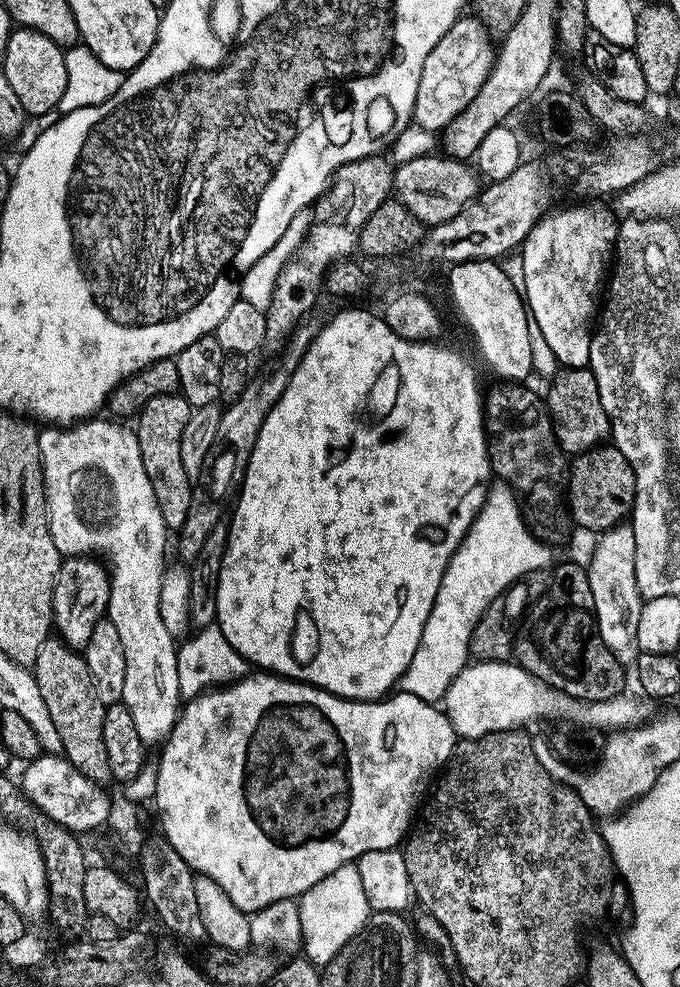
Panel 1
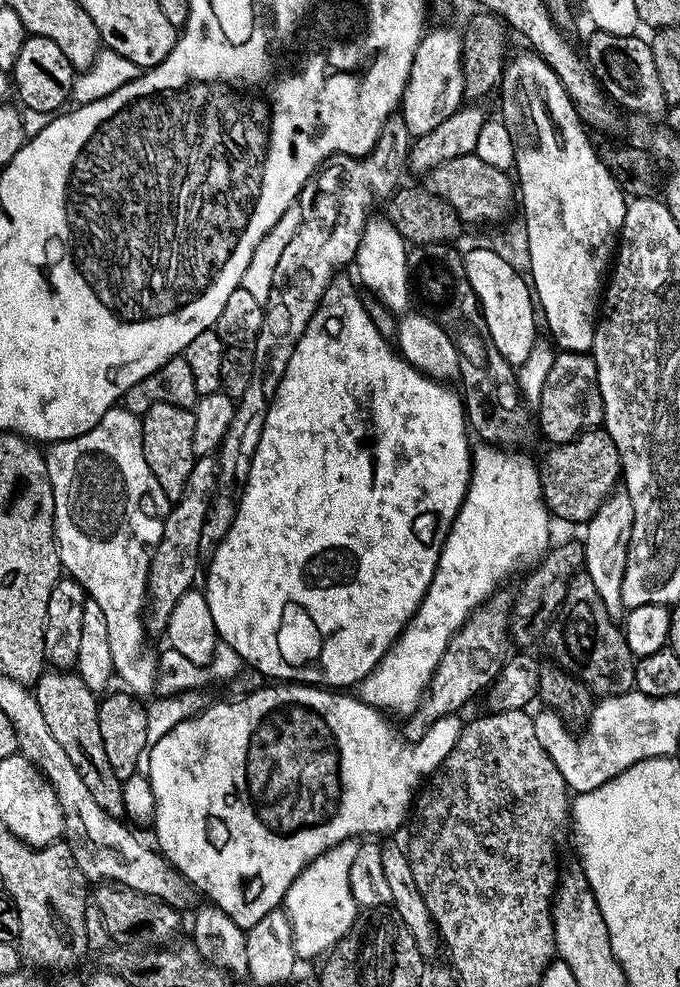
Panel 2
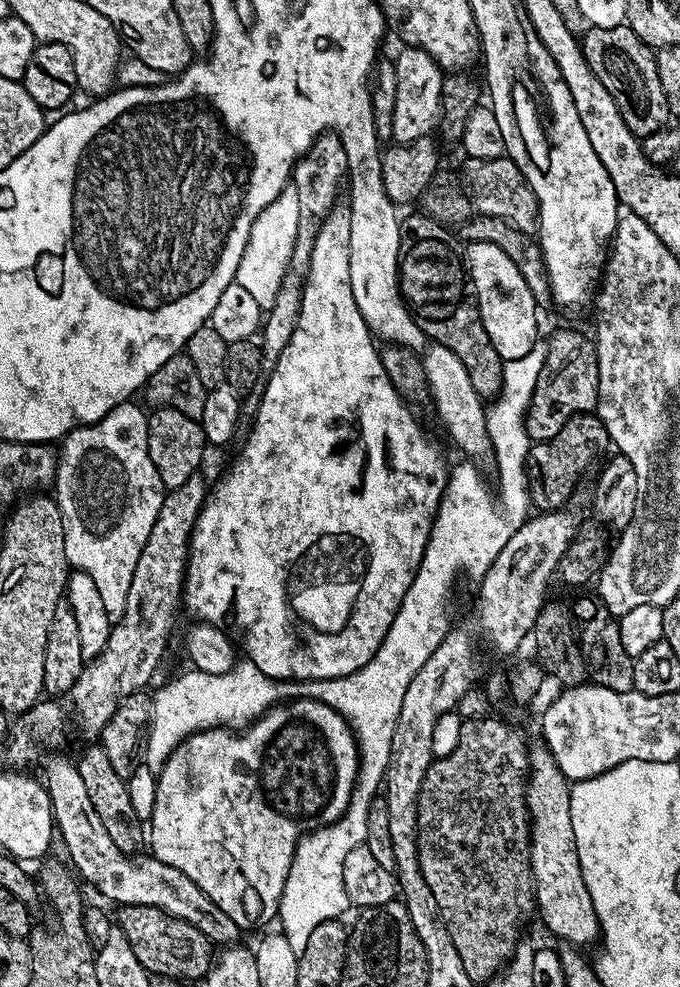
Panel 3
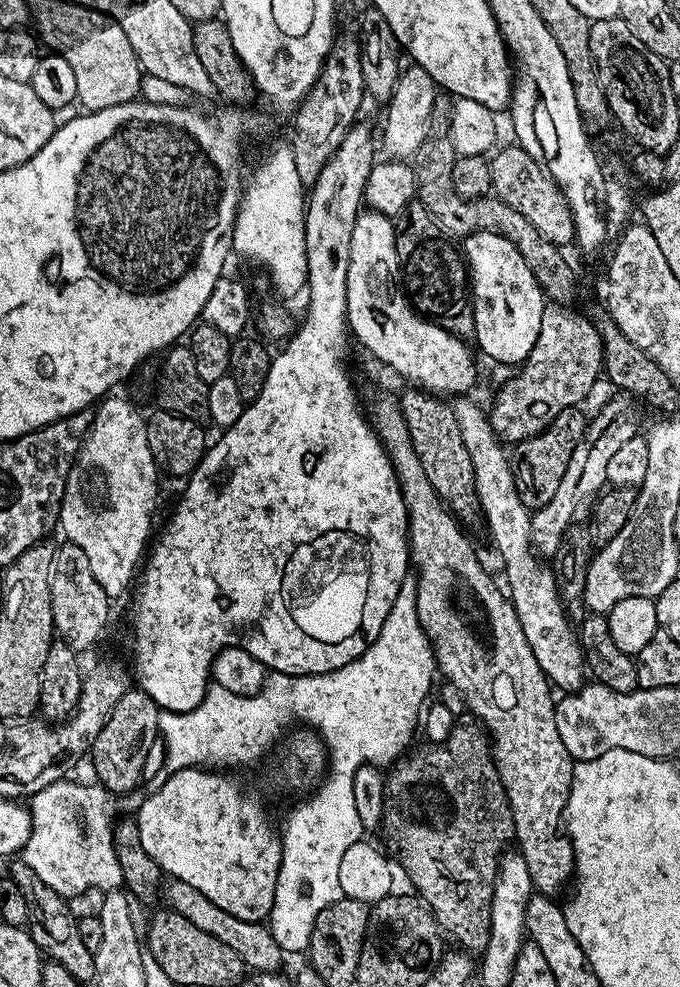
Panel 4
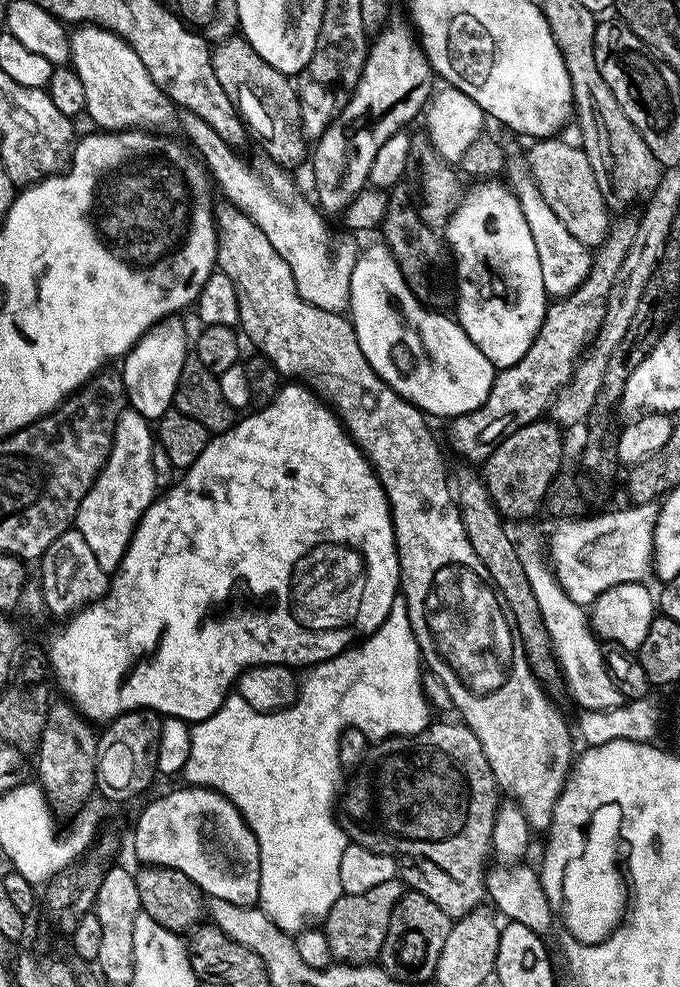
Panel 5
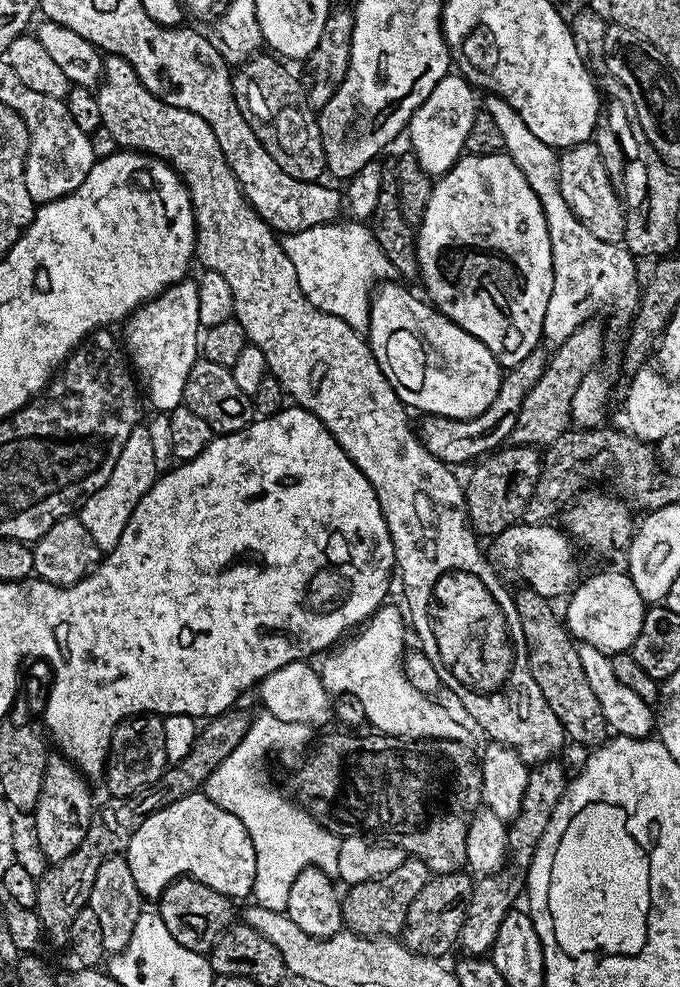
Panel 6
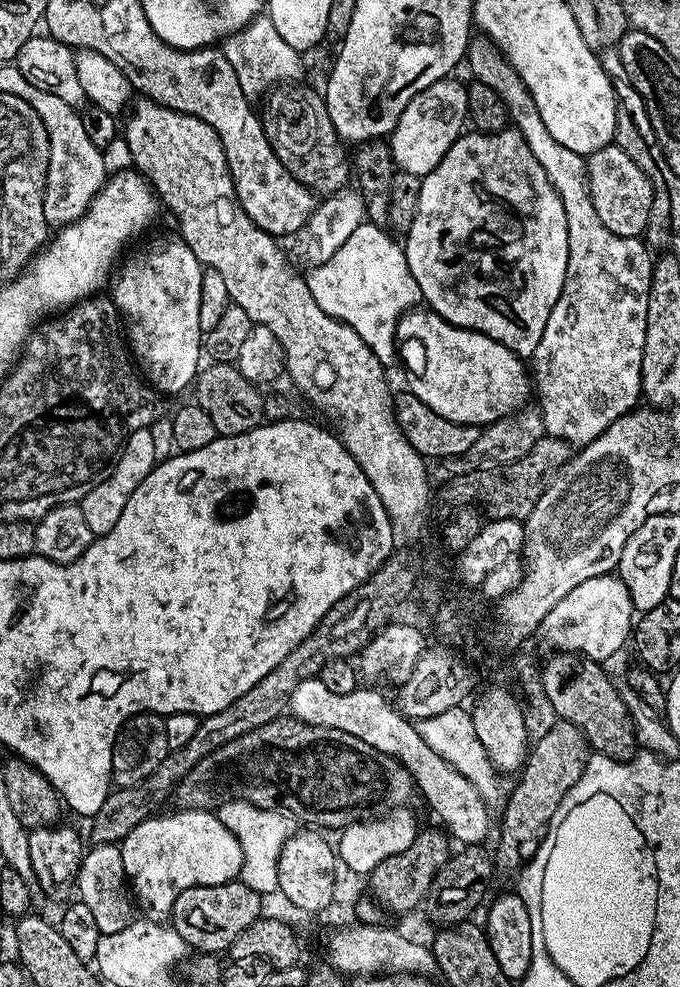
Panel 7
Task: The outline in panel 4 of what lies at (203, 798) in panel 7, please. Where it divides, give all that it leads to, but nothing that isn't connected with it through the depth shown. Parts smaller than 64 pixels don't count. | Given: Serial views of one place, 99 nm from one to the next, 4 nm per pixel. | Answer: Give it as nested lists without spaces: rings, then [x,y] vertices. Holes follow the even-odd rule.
[[[457,723],[443,742],[395,761],[393,772],[386,776],[386,815],[382,832],[396,843],[400,860],[417,888],[419,899],[430,909],[432,919],[460,943],[457,945],[461,949],[482,954],[490,942],[490,902],[496,869],[514,833],[512,811],[496,763],[492,761],[489,737],[479,723],[471,723]]]

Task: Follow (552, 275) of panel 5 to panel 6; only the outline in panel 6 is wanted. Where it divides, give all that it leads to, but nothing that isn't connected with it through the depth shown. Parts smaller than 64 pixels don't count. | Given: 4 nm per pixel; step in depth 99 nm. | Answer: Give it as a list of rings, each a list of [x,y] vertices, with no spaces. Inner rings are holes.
[[[492,94],[488,101],[483,101],[483,111],[494,118],[498,131],[502,133],[503,151],[526,174],[530,190],[538,194],[542,210],[546,214],[546,226],[550,234],[552,247],[552,293],[550,302],[546,302],[543,343],[551,346],[560,345],[580,326],[593,319],[607,304],[616,304],[616,308],[625,318],[631,317],[640,301],[641,285],[636,285],[637,257],[620,244],[602,242],[590,234],[590,230],[570,210],[566,198],[560,189],[560,162],[557,149],[530,134],[530,126],[522,122],[518,110],[509,106],[507,100],[499,94]]]

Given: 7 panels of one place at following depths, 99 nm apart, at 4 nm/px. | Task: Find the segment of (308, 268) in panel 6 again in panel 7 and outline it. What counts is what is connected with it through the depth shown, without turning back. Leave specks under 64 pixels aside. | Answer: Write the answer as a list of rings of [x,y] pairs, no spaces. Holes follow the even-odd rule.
[[[365,222],[342,242],[338,254],[325,264],[315,265],[306,279],[314,302],[341,324],[348,324],[374,350],[380,363],[388,366],[398,356],[396,322],[405,312],[415,309],[422,297],[418,282],[408,269],[403,247],[397,237],[379,224]]]

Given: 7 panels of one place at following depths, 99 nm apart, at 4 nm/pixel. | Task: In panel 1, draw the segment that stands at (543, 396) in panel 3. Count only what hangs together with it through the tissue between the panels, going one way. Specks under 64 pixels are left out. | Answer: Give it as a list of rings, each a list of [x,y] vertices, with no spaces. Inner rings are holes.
[[[561,367],[550,380],[546,403],[552,416],[552,425],[556,431],[556,440],[568,454],[588,452],[591,448],[601,447],[609,439],[612,422],[602,406],[602,398],[598,394],[598,382],[592,369]]]

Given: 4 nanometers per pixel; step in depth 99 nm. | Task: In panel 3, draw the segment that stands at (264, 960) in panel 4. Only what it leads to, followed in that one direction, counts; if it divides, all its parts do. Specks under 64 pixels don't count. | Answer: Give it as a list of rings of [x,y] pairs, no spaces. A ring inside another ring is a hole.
[[[71,759],[50,761],[44,768],[44,776],[55,817],[55,831],[59,839],[60,836],[64,839],[64,848],[69,856],[67,859],[85,885],[93,884],[106,899],[113,900],[116,906],[133,904],[157,907],[174,918],[190,922],[213,945],[232,946],[239,941],[237,938],[241,936],[242,930],[237,923],[224,910],[218,910],[212,899],[194,882],[190,882],[182,870],[166,866],[166,862],[151,854],[123,852],[114,846],[114,842],[110,842],[106,826],[102,826],[98,814],[94,814],[94,806],[90,806],[90,794],[86,794],[82,774],[78,774]]]

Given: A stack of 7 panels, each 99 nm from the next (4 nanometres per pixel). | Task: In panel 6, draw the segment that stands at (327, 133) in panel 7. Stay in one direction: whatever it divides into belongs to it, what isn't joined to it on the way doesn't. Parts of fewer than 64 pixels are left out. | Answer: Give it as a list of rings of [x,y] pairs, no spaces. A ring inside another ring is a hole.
[[[257,54],[235,69],[232,89],[238,106],[248,117],[254,134],[266,146],[270,158],[290,174],[290,178],[313,182],[325,175],[328,163],[322,146],[317,109],[308,100],[301,77],[283,68],[275,55]]]

